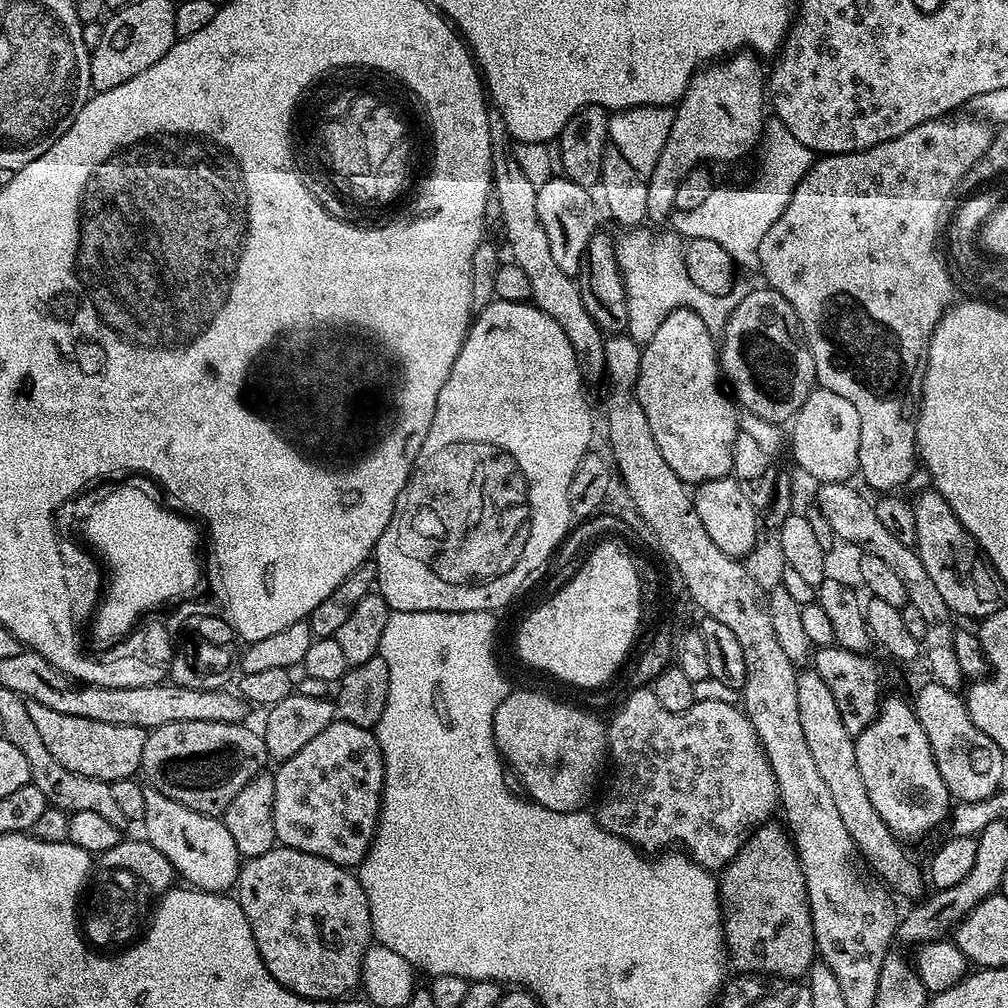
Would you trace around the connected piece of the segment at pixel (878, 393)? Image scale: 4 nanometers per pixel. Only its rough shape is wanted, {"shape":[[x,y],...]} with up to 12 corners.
{"shape":[[991,123],[824,154],[760,247],[859,479],[905,487],[932,250]]}

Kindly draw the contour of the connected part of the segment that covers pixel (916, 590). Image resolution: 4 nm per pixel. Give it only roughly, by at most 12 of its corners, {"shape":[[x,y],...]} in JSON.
{"shape":[[848,482],[814,504],[837,541],[882,558],[926,622],[931,679],[959,689],[954,614],[915,547],[898,542],[875,503]]}

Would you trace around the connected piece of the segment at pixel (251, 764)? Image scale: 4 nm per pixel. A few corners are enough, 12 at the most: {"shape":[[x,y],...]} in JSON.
{"shape":[[243,723],[148,732],[147,783],[219,817],[265,767]]}

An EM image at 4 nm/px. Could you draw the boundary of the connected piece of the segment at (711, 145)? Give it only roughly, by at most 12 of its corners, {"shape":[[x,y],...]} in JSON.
{"shape":[[753,53],[692,76],[647,177],[667,223],[691,170],[757,147],[766,78]]}

